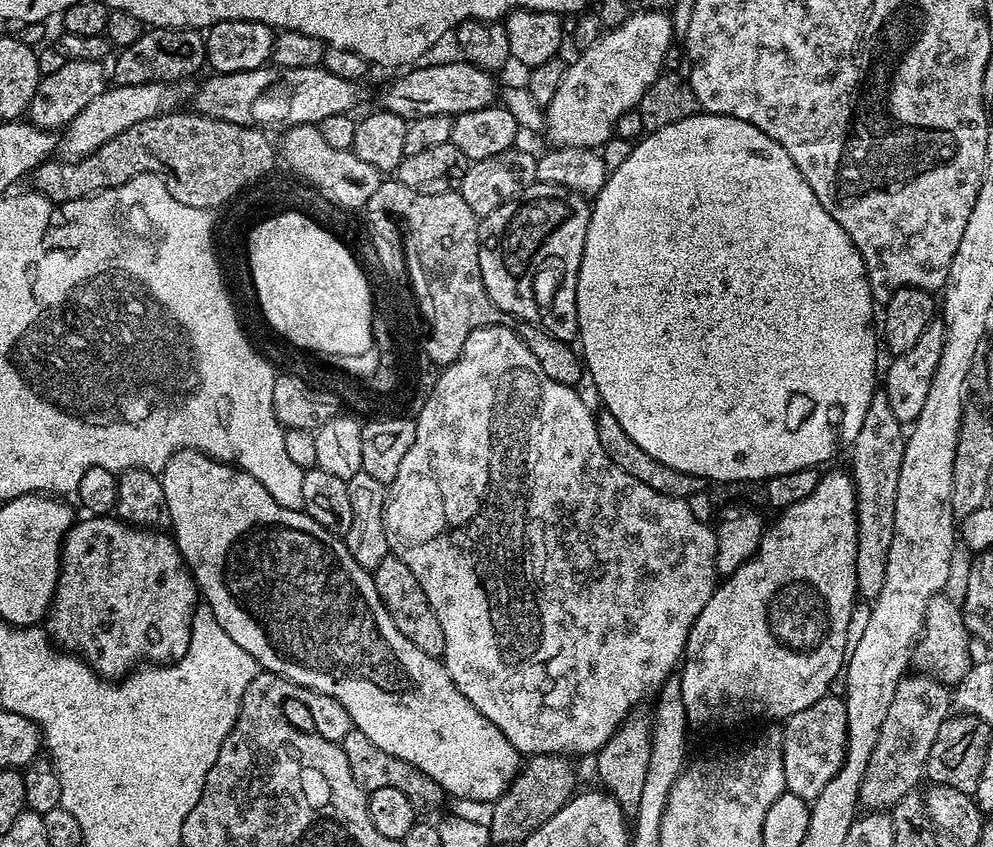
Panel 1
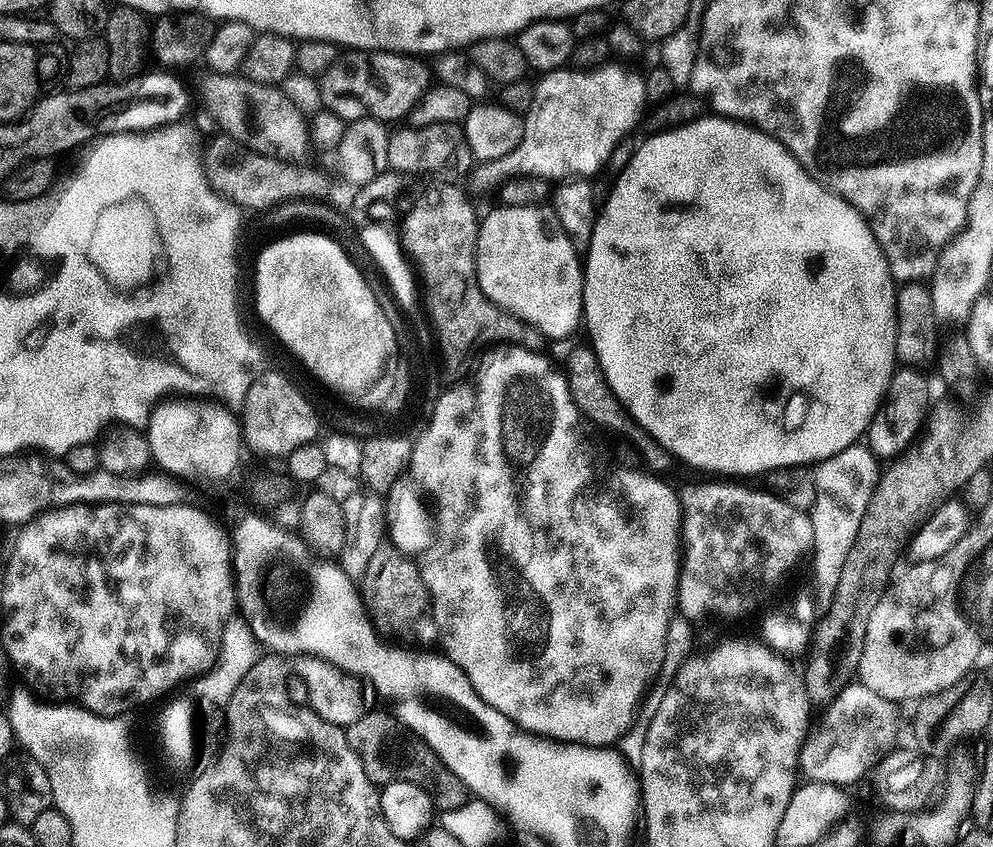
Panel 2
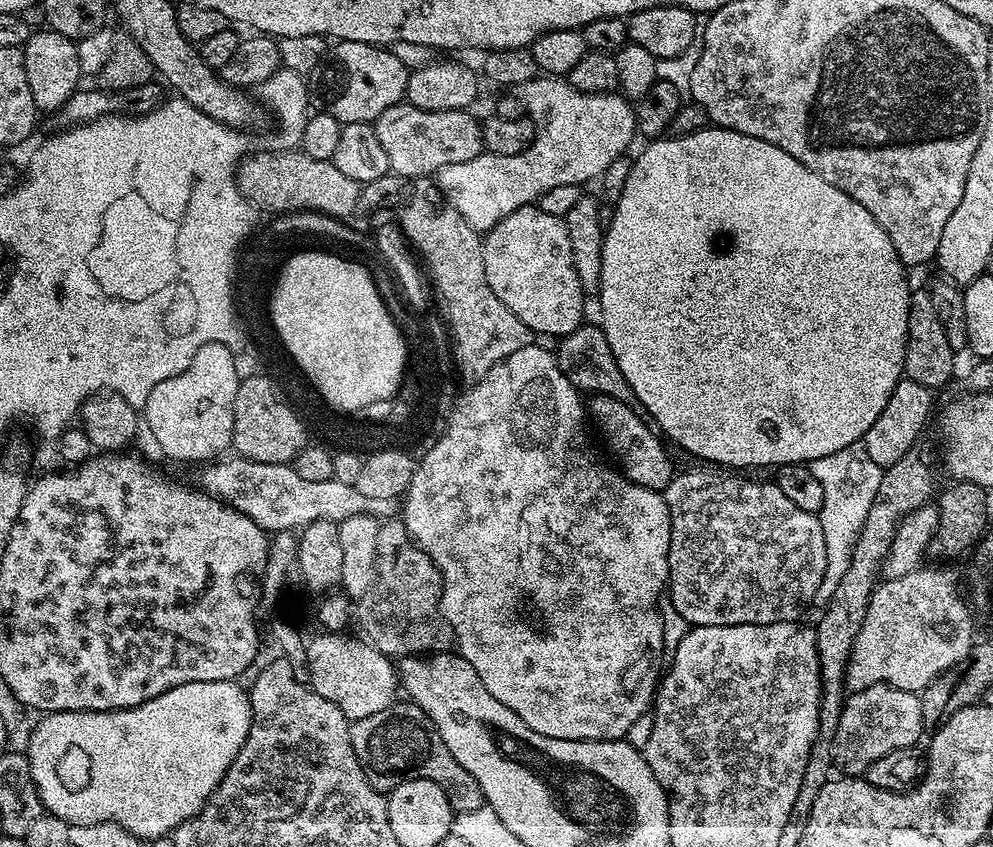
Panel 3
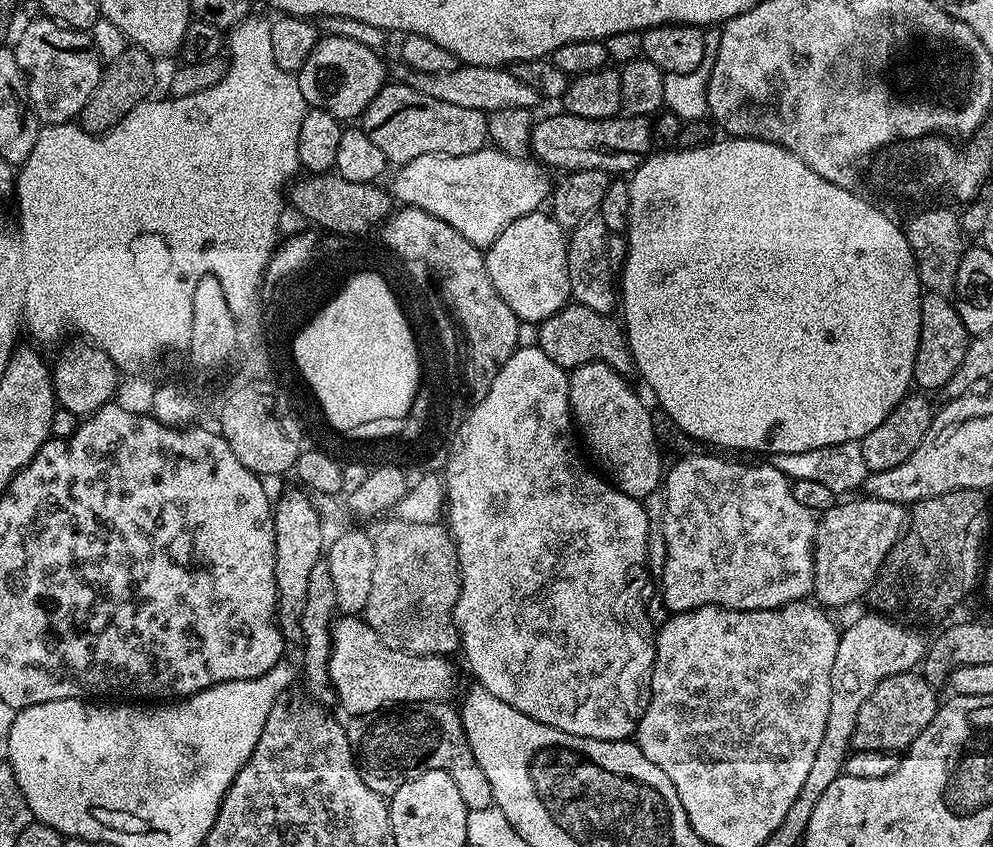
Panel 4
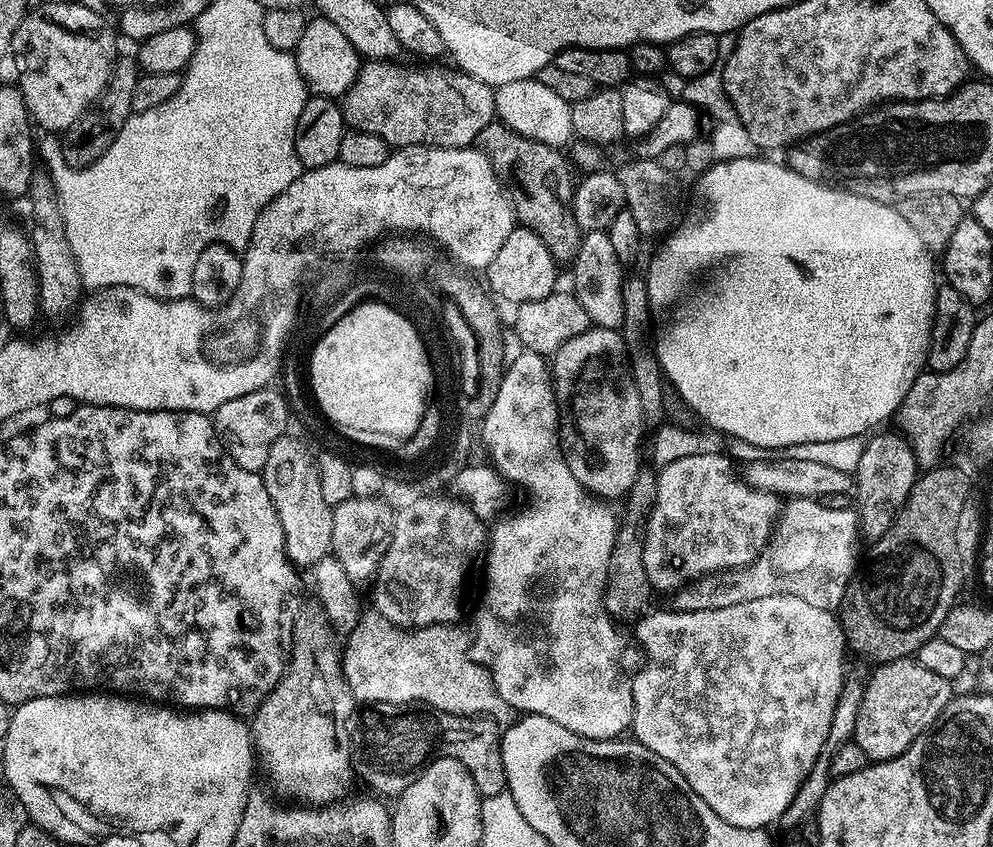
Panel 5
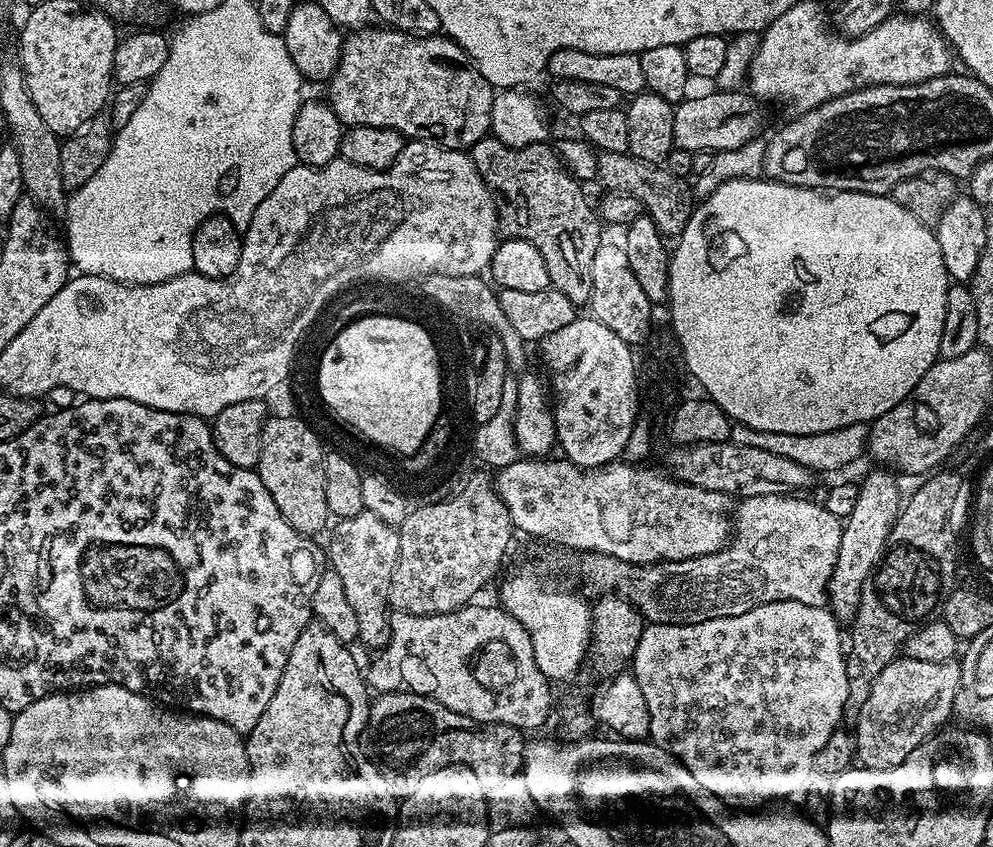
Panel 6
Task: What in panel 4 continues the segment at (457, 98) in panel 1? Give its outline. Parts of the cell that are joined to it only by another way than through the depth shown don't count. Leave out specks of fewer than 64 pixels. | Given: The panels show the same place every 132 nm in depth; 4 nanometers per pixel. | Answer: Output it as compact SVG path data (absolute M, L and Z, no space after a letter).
M325 35L317 39L310 58L300 68L296 81L302 90L302 98L308 108L324 108L341 122L352 122L363 117L365 110L374 100L374 94L386 83L384 60L377 49L346 38Z

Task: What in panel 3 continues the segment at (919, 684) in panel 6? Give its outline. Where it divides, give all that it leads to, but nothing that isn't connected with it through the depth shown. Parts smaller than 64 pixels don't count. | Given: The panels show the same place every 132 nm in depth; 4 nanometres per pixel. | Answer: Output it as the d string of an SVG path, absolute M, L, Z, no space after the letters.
M875 684L861 692L851 693L843 703L837 733L834 734L832 759L835 767L839 771L840 768L844 771L841 773L856 778L867 773L869 766L878 762L878 758L890 754L890 750L902 750L919 745L920 731L924 728L924 704L920 699L917 693L891 688L888 684Z

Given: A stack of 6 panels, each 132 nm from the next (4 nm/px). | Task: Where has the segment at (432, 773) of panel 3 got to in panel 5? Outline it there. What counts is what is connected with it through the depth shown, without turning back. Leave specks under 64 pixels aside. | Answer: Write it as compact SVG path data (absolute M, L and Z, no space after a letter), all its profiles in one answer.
M370 704L359 709L351 733L353 773L360 775L373 788L369 789L381 797L399 797L433 760L442 758L462 762L481 797L506 792L500 753L502 732L487 718L455 716L418 704Z

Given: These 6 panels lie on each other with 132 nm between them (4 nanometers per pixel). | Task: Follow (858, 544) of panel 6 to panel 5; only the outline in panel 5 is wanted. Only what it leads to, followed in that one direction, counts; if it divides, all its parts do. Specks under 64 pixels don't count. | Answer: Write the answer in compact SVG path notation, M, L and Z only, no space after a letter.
M880 430L869 435L864 441L862 458L854 473L856 478L855 499L858 503L858 515L862 532L869 541L875 542L886 534L892 519L900 513L918 475L916 455L908 442L908 437L896 432Z

